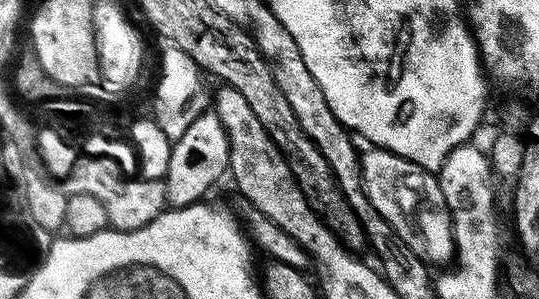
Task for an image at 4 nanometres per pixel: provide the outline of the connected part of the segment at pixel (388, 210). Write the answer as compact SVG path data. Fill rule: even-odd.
M371 147L360 156L362 189L368 194L370 205L392 226L398 239L427 265L449 265L455 259L454 228L450 224L445 200L438 185L438 177L429 168L412 162L385 148Z

